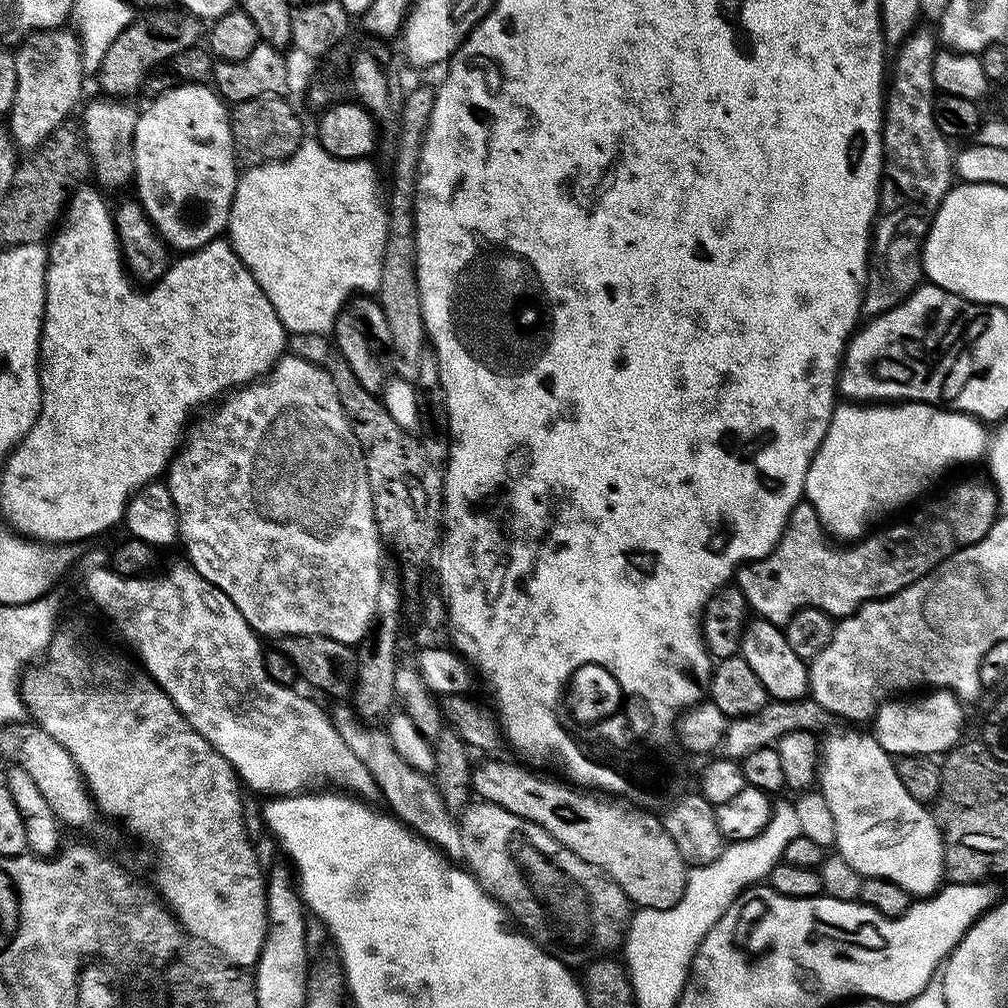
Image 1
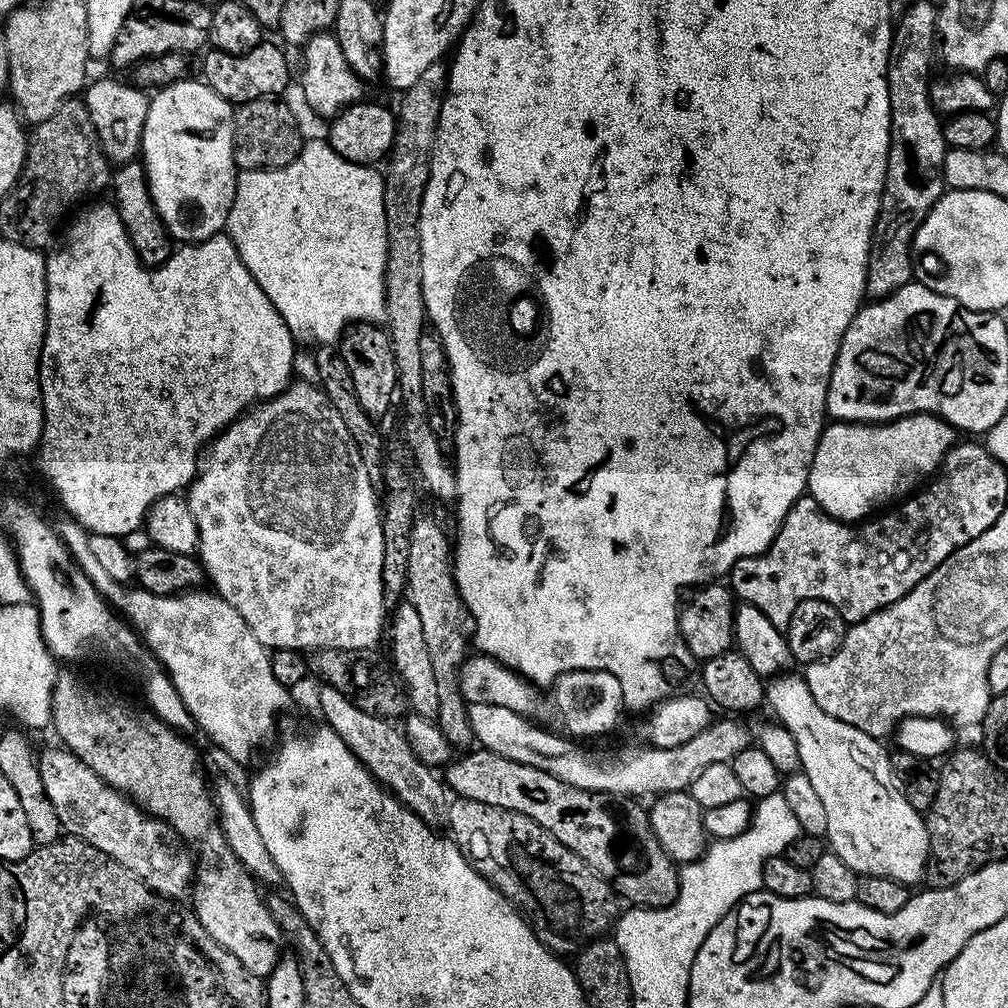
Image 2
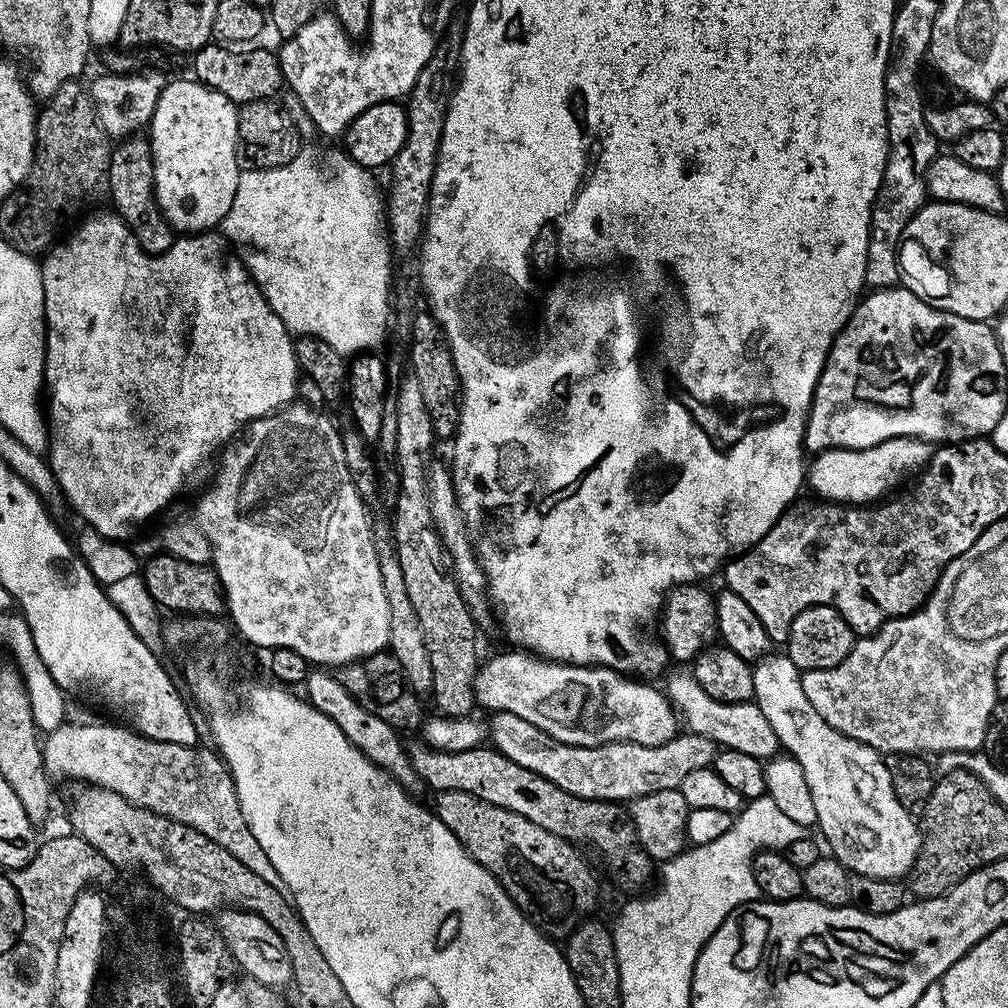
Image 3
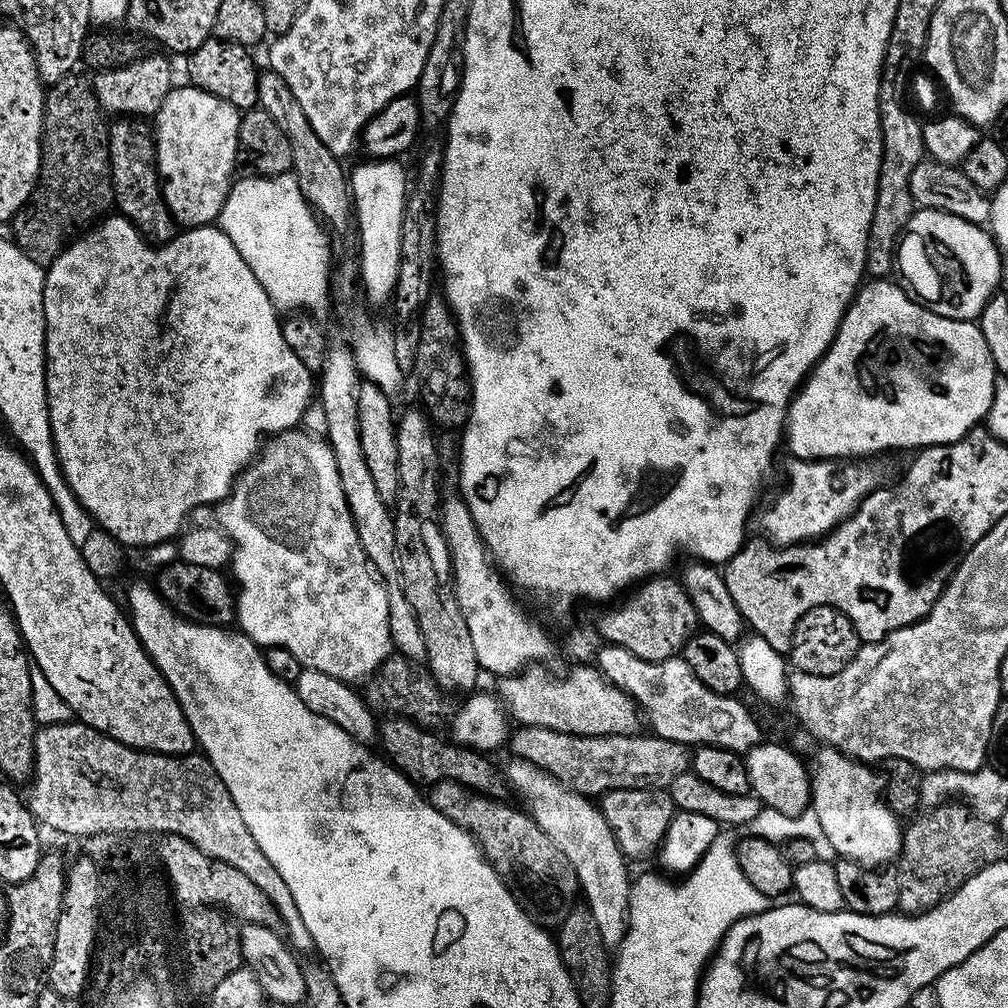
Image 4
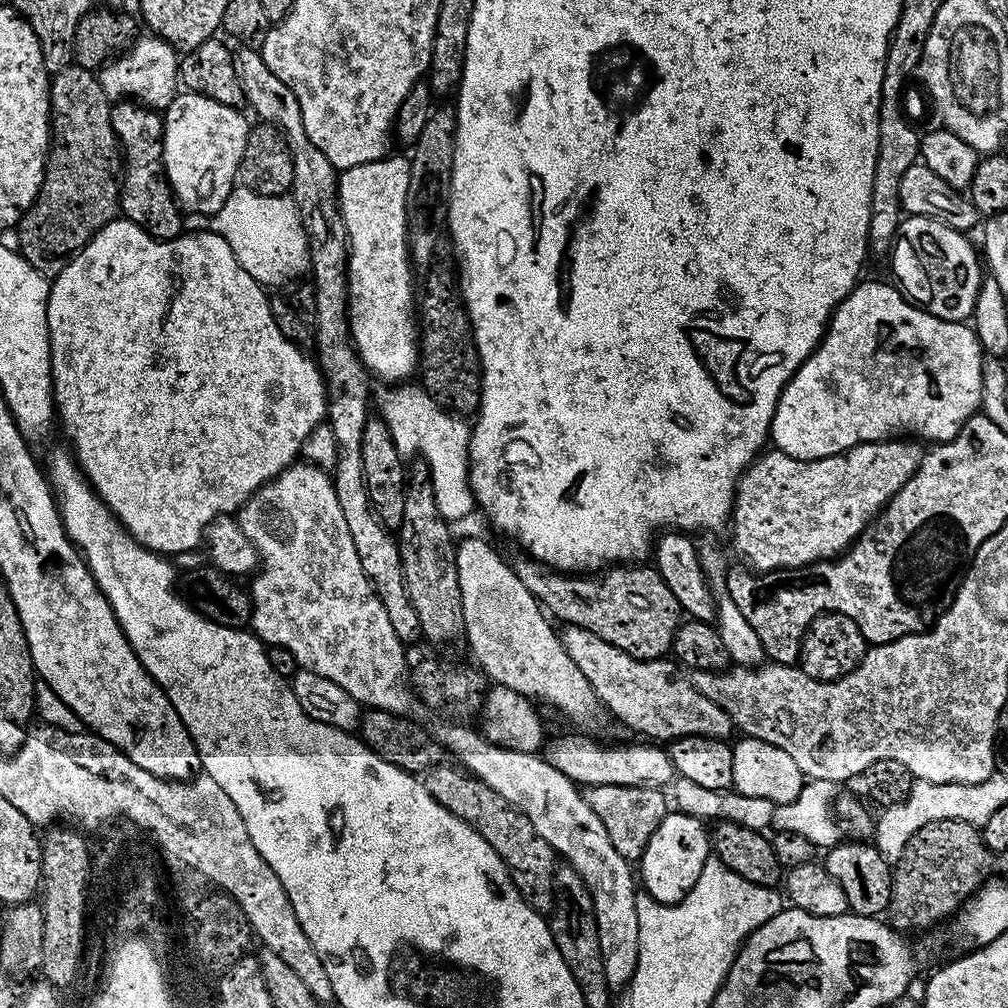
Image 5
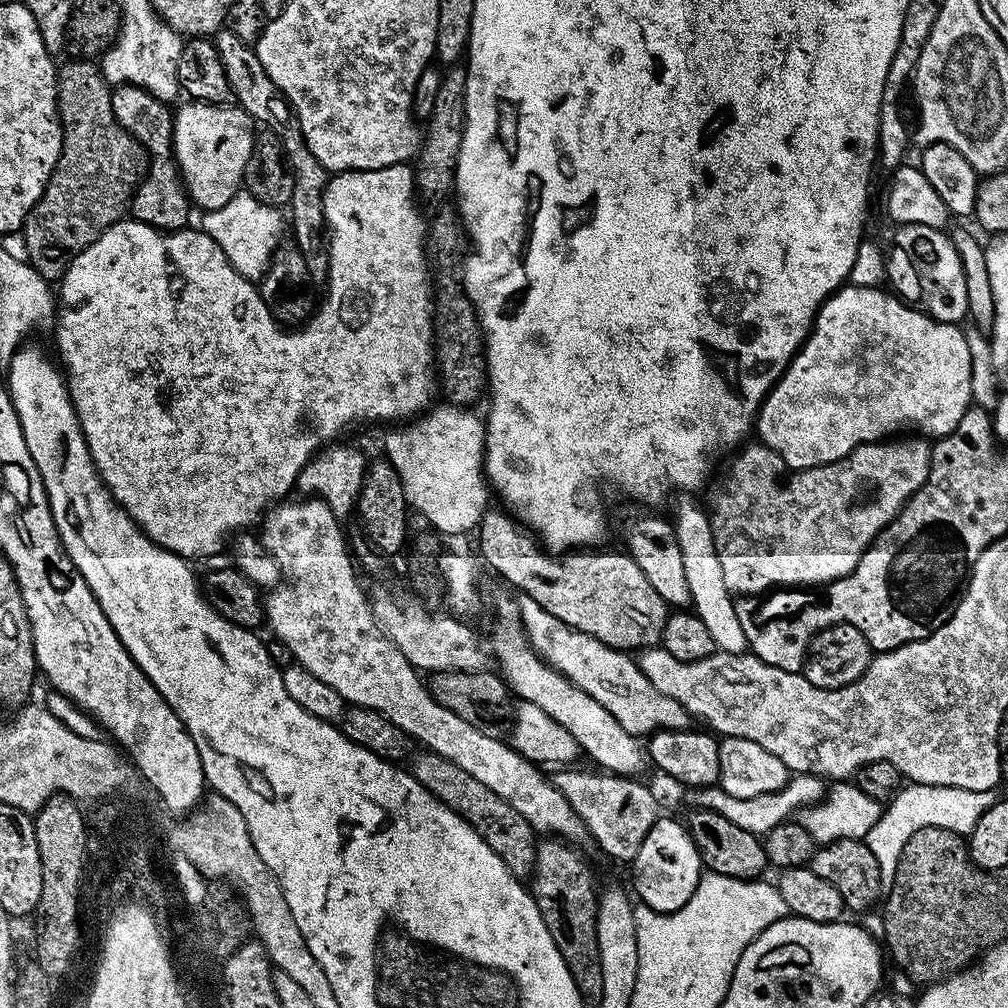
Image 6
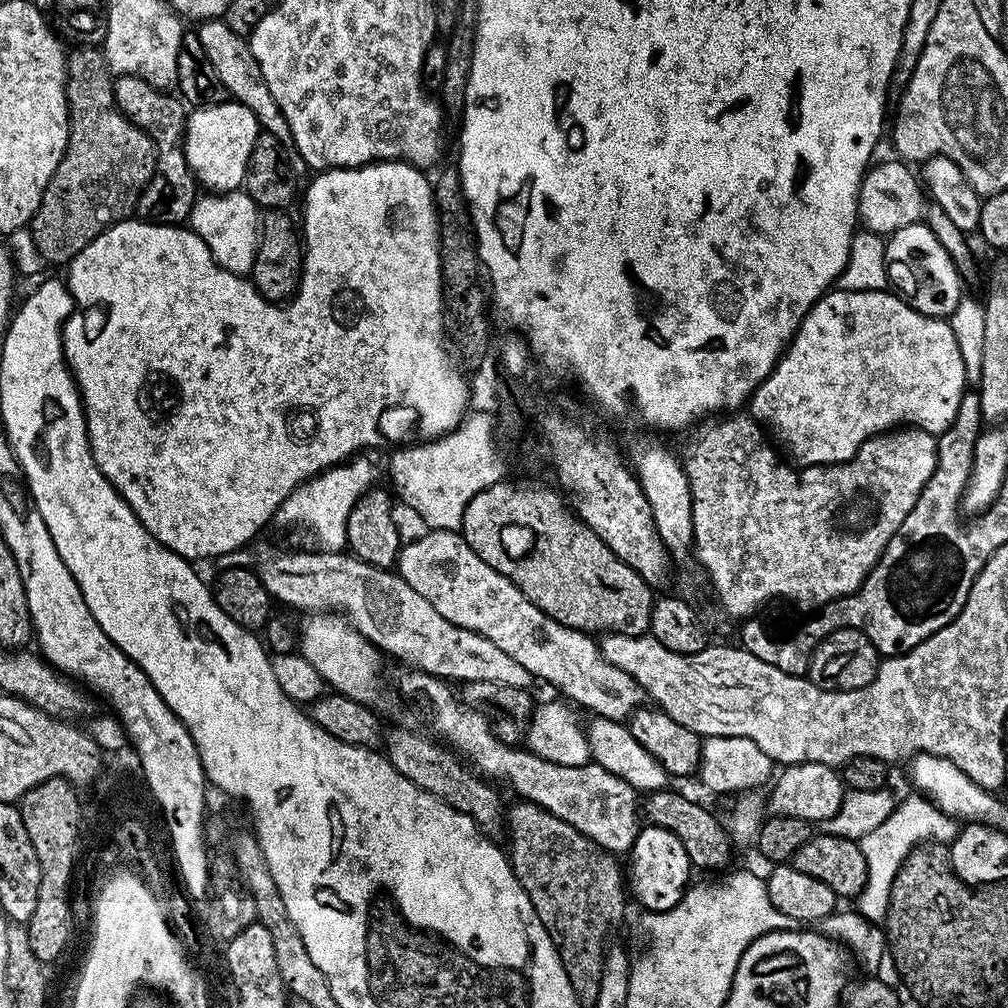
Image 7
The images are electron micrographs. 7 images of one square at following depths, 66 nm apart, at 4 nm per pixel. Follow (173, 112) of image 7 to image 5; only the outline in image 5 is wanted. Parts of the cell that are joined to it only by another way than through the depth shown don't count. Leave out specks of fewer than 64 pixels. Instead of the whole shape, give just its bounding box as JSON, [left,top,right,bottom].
[110,98,185,240]

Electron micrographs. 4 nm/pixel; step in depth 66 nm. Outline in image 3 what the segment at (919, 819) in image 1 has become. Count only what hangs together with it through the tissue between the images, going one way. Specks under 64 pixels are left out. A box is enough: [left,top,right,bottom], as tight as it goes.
[754,654,922,881]

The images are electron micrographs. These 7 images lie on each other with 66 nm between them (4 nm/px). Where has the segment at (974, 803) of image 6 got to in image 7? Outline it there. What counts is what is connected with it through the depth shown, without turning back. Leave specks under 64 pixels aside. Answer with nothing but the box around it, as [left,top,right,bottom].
[856,794,959,923]

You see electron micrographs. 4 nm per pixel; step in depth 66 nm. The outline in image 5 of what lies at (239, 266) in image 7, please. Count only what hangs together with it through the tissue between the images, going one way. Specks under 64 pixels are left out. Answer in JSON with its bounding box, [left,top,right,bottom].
[210,186,309,286]

